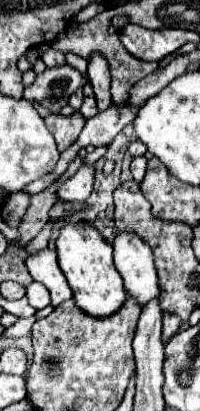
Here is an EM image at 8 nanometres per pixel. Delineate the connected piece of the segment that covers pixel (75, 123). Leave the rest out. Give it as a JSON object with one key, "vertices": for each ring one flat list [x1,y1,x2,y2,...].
{"vertices":[[76,111,76,115,66,117,66,115,46,115,46,127,48,131,54,135,58,151,68,149,80,135,82,127,84,127,84,117,80,115,80,111]]}

